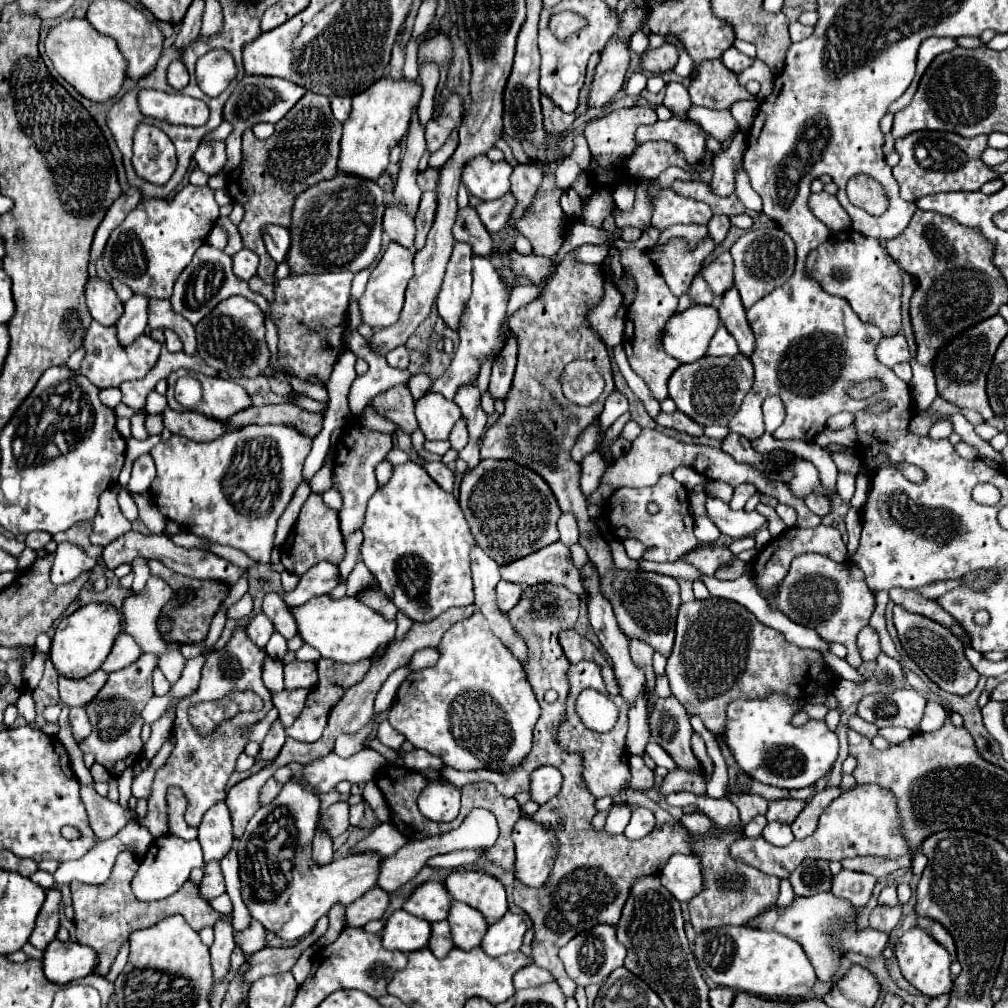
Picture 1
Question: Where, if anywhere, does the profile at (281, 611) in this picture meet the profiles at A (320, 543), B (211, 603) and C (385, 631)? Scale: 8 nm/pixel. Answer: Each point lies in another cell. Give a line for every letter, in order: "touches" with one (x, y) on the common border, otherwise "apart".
A: apart
B: apart
C: touches (294, 620)

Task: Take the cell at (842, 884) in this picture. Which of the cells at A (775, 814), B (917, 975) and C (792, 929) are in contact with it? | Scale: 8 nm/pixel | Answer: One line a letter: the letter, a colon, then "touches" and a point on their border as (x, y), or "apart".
A: apart
B: apart
C: touches (843, 898)

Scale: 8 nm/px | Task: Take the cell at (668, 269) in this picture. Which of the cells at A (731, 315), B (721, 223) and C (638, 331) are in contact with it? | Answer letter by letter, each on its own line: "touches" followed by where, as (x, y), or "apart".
A: apart
B: touches (712, 239)
C: touches (660, 274)

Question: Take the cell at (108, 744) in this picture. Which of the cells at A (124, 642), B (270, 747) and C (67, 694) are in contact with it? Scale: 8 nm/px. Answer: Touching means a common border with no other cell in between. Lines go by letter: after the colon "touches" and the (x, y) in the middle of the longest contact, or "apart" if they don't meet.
A: touches (126, 665)
B: apart
C: touches (97, 692)

